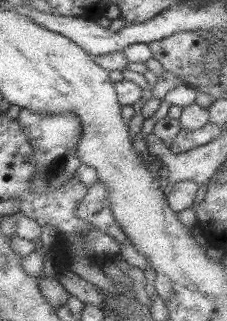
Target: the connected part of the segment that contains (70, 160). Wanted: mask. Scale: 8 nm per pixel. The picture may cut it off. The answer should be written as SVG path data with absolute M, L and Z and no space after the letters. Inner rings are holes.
M21 108L17 118L30 147L30 161L32 161L32 178L30 178L30 192L42 193L52 191L66 183L80 167L80 159L76 157L76 144L80 140L80 121L72 113L62 112L56 114L34 113L26 108Z

